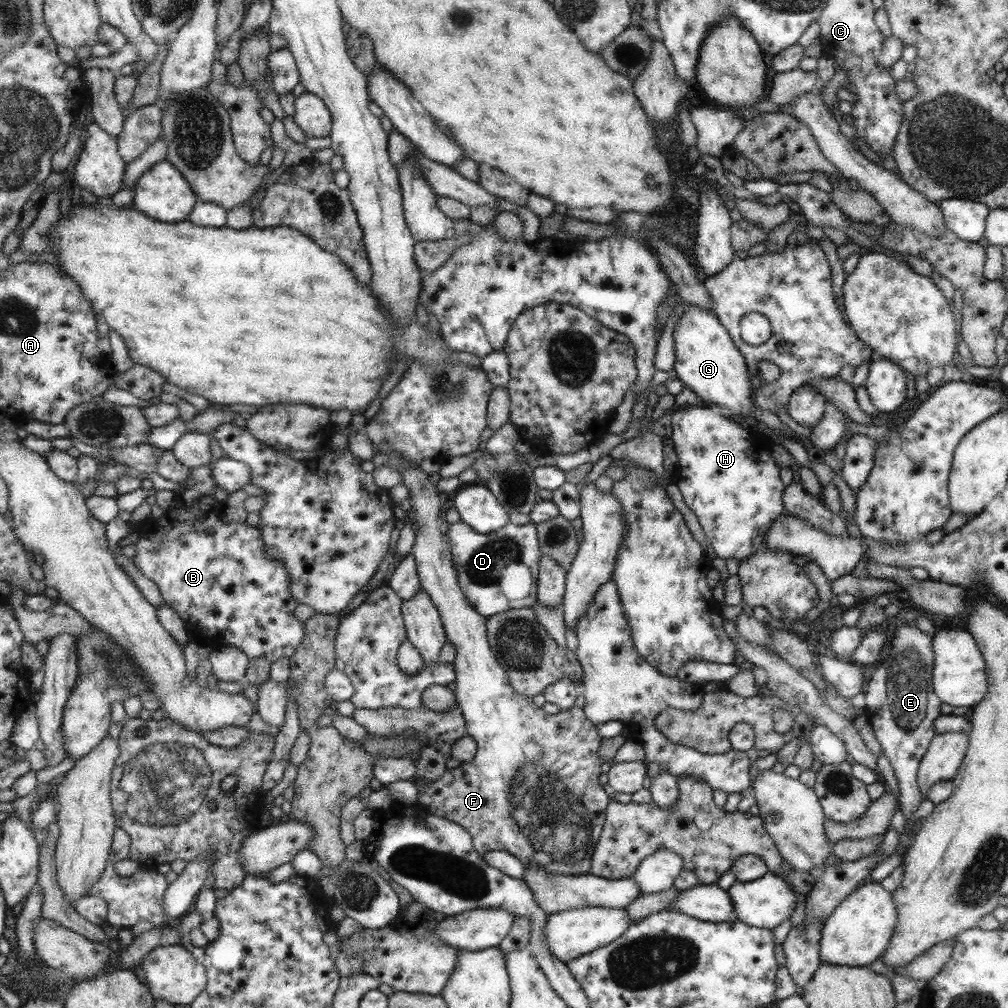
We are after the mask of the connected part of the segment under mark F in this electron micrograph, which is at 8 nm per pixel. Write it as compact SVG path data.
M403 466L399 474L401 485L409 493L410 510L415 517L413 522L418 527L410 553L416 562L420 589L429 596L439 614L446 642L453 645L454 659L451 663L454 668L455 702L464 720L465 735L476 745L476 753L470 761L444 770L431 782L415 779L415 804L436 817L462 825L473 837L473 847L480 854L499 849L512 854L525 868L535 867L556 875L589 873L592 854L605 822L605 806L610 803L601 784L597 782L597 776L601 774L598 756L598 749L602 747L601 734L579 707L572 706L549 716L541 707L533 706L531 698L525 698L525 695L512 689L506 671L493 655L486 639L486 618L469 606L458 585L447 538L448 523L441 510L436 486L431 484L429 475L421 472L418 466Z

